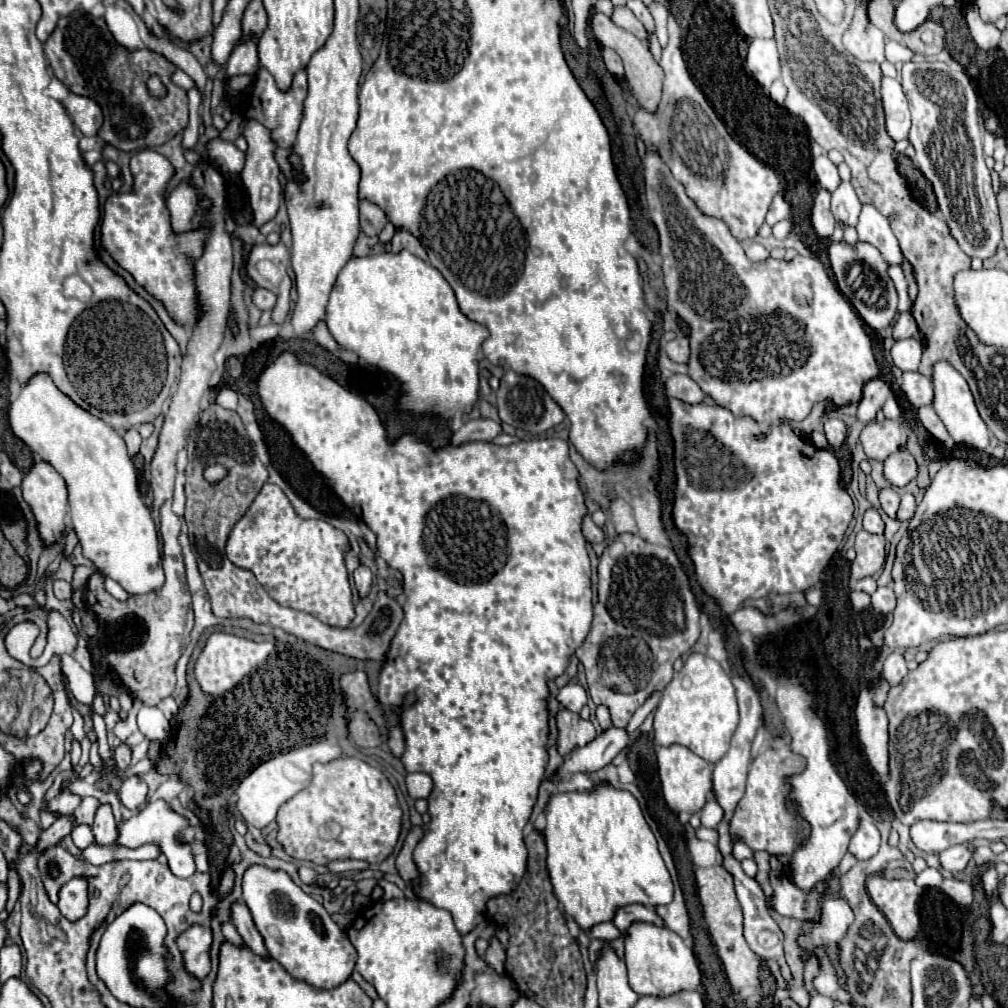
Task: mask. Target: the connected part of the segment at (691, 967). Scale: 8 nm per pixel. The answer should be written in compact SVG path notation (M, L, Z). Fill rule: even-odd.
M635 921L625 933L625 963L629 985L639 995L671 995L683 989L695 989L701 981L695 955L683 939L667 927L657 927L645 921Z

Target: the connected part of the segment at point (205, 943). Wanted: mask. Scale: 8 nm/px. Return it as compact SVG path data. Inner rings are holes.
M193 925L177 939L179 949L183 951L185 967L189 973L197 977L205 977L209 973L209 945L211 945L211 931L201 925Z

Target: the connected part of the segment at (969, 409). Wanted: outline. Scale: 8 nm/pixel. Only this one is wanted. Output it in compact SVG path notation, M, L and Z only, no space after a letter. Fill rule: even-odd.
M937 361L933 365L933 389L935 389L933 409L939 415L939 419L945 423L953 441L955 443L967 443L967 445L977 447L977 449L987 449L991 433L977 413L973 395L969 391L967 381L963 379L963 375L953 365L947 365L947 361Z

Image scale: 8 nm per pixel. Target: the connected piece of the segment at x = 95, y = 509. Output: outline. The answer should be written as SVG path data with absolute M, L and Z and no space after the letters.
M35 373L9 405L9 425L13 433L41 459L49 461L65 479L69 491L69 517L73 529L83 545L83 555L93 561L107 577L117 581L127 593L143 595L163 587L163 567L159 553L159 537L149 509L145 507L137 489L137 469L127 455L123 437L103 419L81 409L51 381L47 373Z

